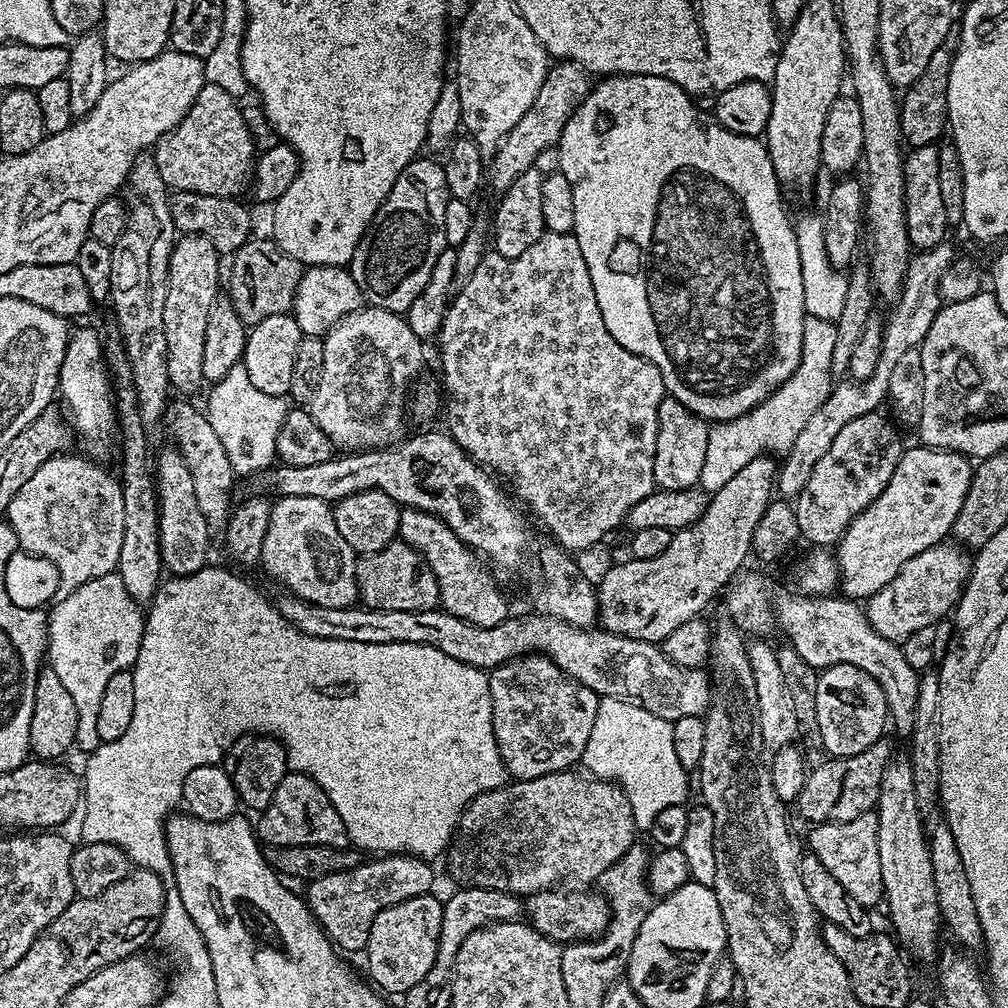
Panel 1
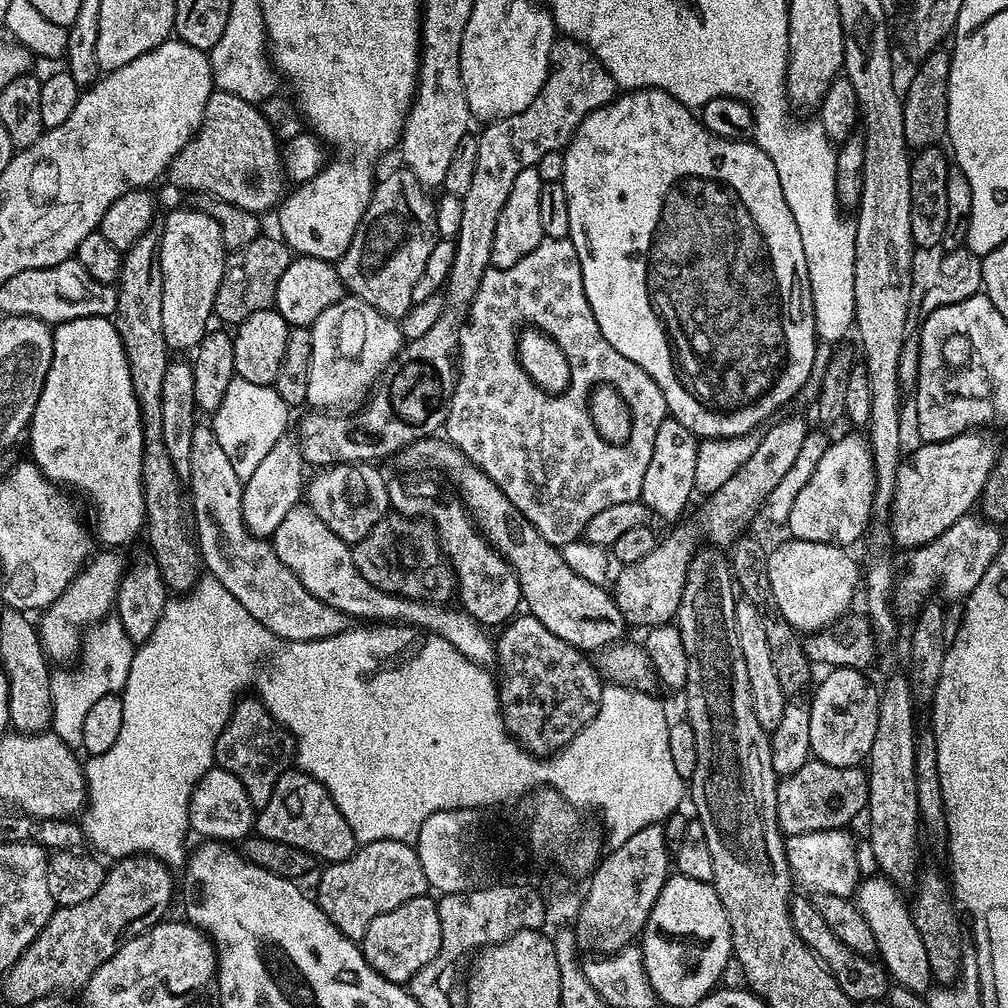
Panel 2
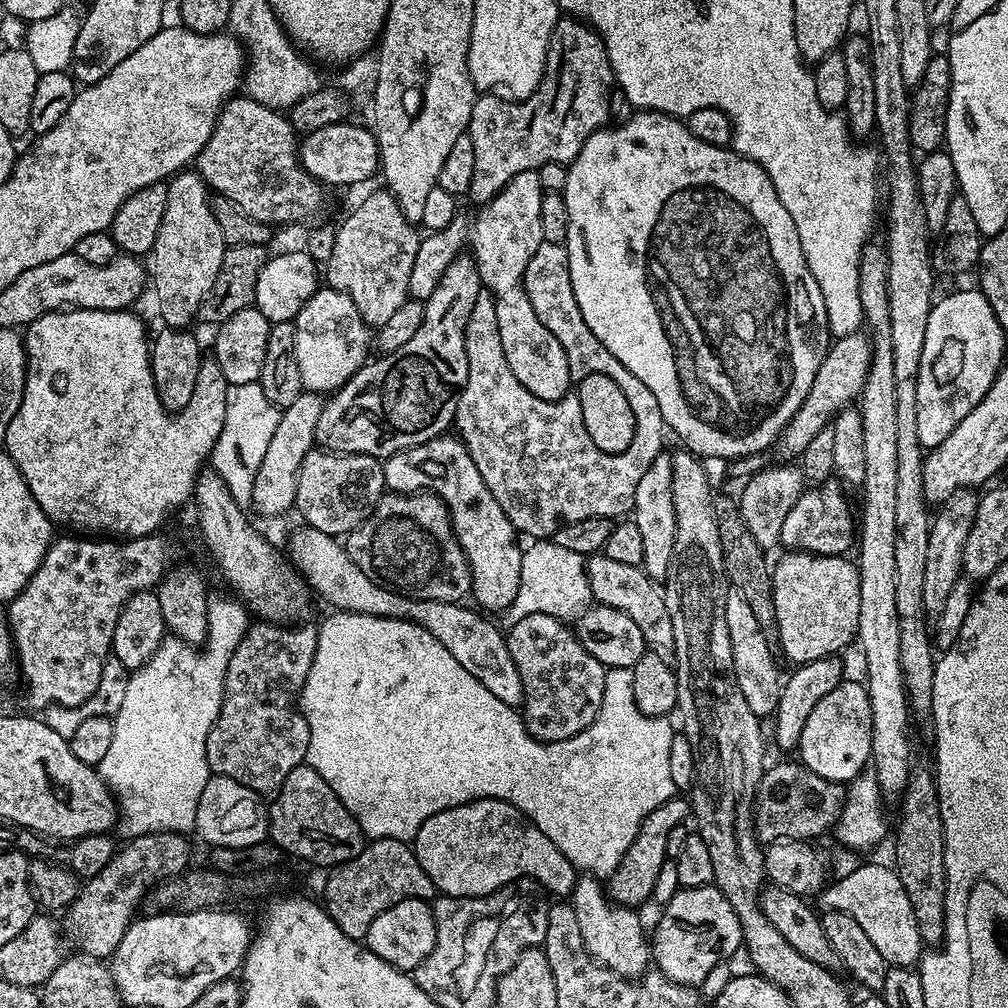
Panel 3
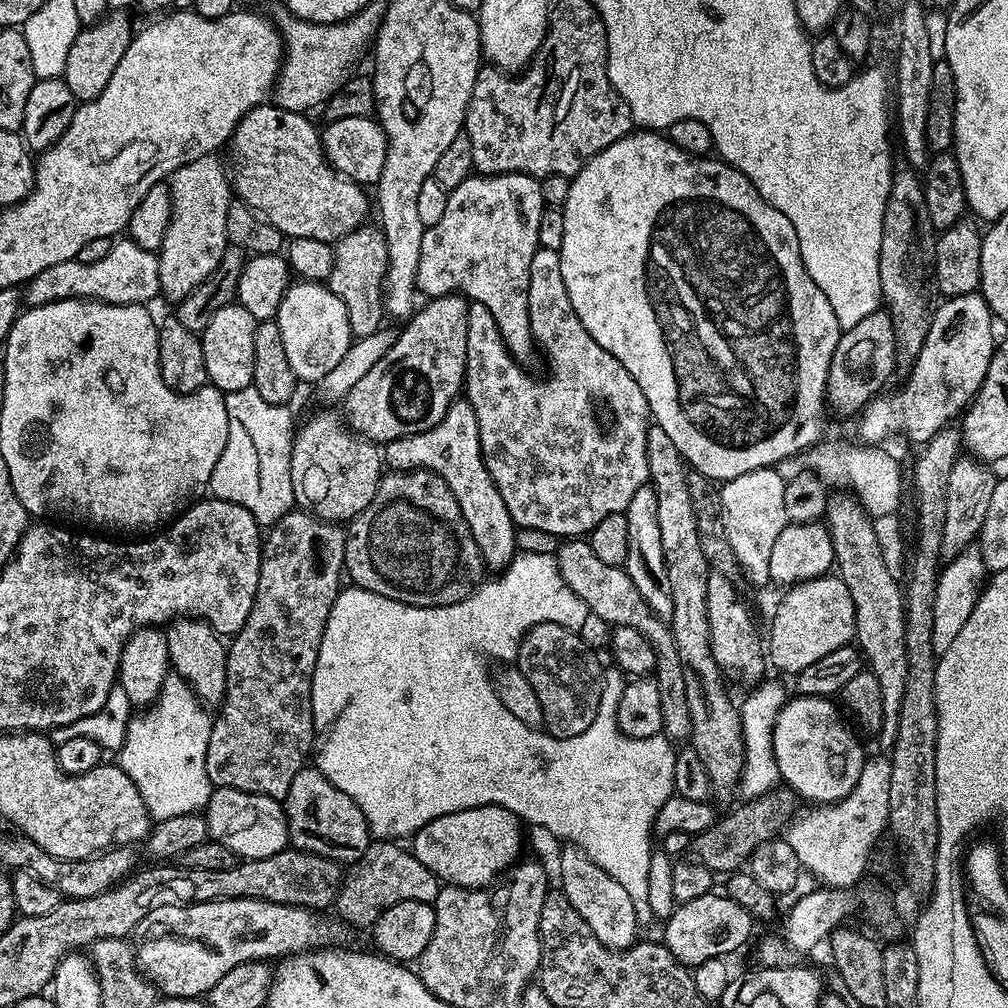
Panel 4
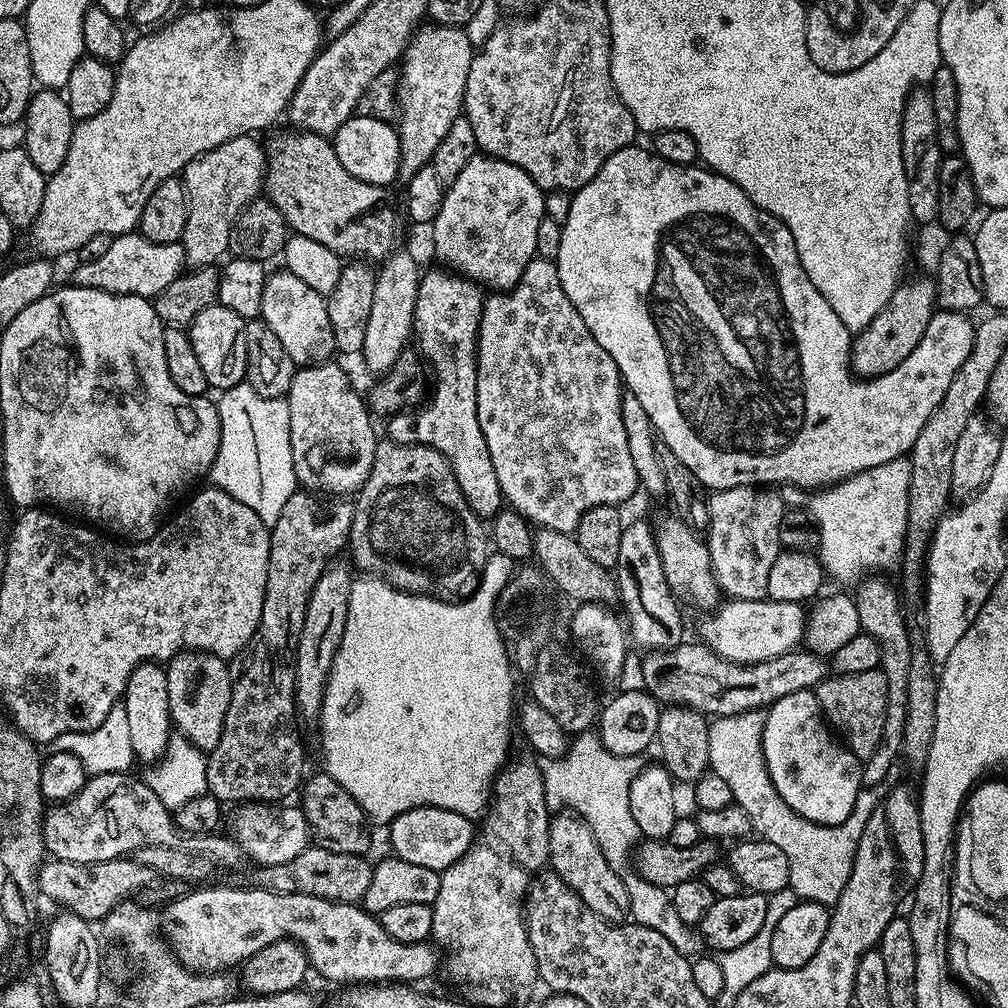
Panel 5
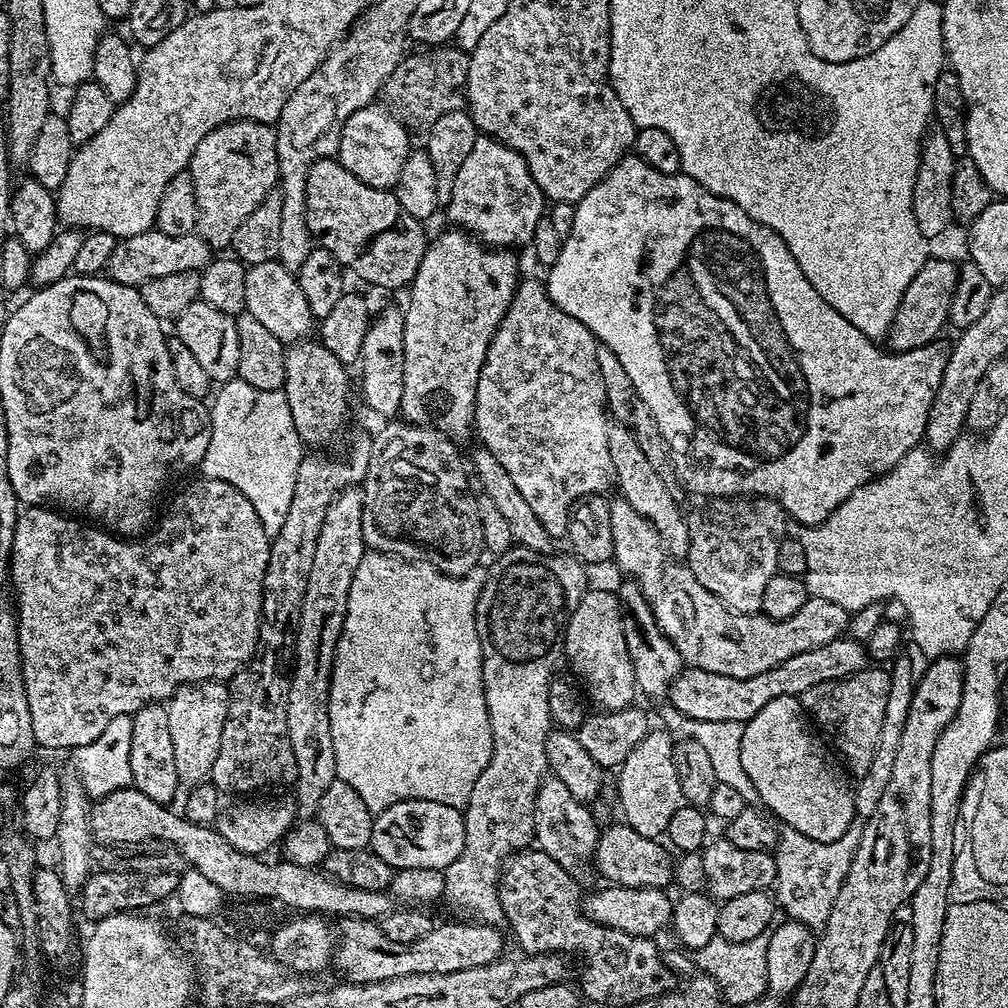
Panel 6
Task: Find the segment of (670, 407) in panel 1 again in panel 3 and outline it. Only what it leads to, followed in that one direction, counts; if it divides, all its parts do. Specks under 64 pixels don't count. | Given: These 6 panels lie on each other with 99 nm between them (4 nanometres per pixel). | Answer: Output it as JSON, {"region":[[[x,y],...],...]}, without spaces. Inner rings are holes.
{"region":[[[661,454],[650,462],[650,470],[642,474],[638,490],[634,490],[634,506],[630,516],[636,521],[642,534],[642,567],[651,580],[663,582],[668,579],[670,558],[674,554],[674,474],[671,455]]]}

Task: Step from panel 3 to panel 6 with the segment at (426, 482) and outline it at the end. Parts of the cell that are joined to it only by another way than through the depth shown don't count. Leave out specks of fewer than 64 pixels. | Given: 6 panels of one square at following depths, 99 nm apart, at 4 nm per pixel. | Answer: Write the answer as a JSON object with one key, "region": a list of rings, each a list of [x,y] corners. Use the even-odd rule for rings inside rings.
{"region":[[[463,230],[448,231],[452,232],[429,239],[422,262],[418,262],[418,274],[414,274],[406,292],[408,308],[403,309],[404,377],[399,415],[407,423],[426,424],[452,440],[463,442],[474,432],[478,378],[486,362],[486,350],[514,298],[522,273],[516,269],[511,251],[489,248]]]}

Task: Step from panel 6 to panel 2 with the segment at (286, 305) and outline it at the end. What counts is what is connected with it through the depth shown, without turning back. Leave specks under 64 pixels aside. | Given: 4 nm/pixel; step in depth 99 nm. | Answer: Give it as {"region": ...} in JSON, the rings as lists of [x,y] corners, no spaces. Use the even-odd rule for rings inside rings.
{"region":[[[351,294],[334,302],[334,306],[326,306],[310,327],[312,341],[306,398],[316,410],[340,410],[351,400],[363,401],[406,343],[397,321]]]}

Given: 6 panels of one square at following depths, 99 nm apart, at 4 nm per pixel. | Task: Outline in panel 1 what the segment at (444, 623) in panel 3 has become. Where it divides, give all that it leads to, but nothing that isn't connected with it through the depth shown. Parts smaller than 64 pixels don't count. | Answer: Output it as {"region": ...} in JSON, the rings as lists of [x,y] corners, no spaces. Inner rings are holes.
{"region":[[[279,497],[272,507],[267,522],[266,538],[260,555],[261,567],[280,582],[291,595],[308,604],[326,606],[327,609],[349,608],[357,603],[359,592],[356,580],[357,553],[338,531],[331,505],[318,498]]]}

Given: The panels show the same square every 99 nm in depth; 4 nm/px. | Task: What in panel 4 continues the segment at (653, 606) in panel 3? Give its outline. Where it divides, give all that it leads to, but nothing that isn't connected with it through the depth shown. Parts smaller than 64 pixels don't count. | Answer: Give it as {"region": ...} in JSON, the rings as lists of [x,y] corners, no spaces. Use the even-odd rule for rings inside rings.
{"region":[[[565,539],[557,547],[554,555],[566,586],[570,586],[570,590],[574,590],[574,594],[578,594],[578,598],[586,602],[589,613],[595,619],[597,616],[598,619],[605,620],[608,626],[617,628],[630,626],[652,643],[652,648],[657,654],[654,679],[658,686],[658,694],[662,698],[663,735],[673,742],[687,741],[691,737],[692,727],[690,706],[686,706],[684,663],[681,662],[676,649],[676,640],[672,636],[671,627],[656,616],[654,610],[650,610],[650,606],[646,606],[642,594],[638,594],[638,588],[634,586],[634,582],[630,582],[630,574],[621,566],[606,566],[606,562],[601,562],[594,555],[594,550],[588,545],[587,539]]]}

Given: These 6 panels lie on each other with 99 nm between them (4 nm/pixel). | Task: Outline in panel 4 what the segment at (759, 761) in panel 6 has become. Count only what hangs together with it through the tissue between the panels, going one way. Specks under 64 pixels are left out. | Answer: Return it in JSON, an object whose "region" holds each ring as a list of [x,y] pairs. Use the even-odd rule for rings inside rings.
{"region":[[[793,695],[782,706],[772,731],[779,779],[801,801],[812,800],[808,802],[816,806],[834,804],[846,798],[846,794],[854,790],[854,782],[858,782],[866,759],[866,751],[856,741],[857,733],[844,725],[841,709],[832,703],[826,696]]]}

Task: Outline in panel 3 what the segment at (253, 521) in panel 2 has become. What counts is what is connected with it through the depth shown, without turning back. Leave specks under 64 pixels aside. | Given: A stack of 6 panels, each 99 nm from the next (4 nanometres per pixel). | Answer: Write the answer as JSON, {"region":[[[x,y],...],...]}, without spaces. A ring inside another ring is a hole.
{"region":[[[306,390],[290,406],[282,409],[278,426],[270,437],[270,446],[266,446],[262,466],[258,466],[258,474],[254,478],[251,507],[257,508],[262,515],[280,516],[287,508],[291,509],[295,505],[298,470],[302,470],[302,462],[306,454],[313,451],[316,444],[316,427],[324,402],[325,397],[321,393]]]}

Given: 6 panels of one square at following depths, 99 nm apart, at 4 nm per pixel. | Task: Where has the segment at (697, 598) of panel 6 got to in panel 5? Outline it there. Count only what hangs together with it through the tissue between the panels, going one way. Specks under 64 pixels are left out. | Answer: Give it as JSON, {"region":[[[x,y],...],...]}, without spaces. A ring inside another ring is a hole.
{"region":[[[729,599],[700,624],[699,639],[724,660],[735,664],[757,664],[793,651],[805,639],[804,604],[777,600]]]}

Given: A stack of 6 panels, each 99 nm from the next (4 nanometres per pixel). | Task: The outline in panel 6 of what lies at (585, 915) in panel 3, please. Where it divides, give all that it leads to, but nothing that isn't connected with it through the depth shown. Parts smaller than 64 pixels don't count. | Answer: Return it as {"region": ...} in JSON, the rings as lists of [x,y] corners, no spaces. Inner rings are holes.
{"region":[[[555,778],[545,779],[534,802],[535,847],[550,854],[558,866],[570,873],[575,873],[576,868],[584,868],[587,864],[589,867],[596,854],[596,843],[600,840],[601,829],[596,828],[596,820],[588,808],[591,807],[585,801],[574,798],[567,786],[562,786],[562,782]]]}

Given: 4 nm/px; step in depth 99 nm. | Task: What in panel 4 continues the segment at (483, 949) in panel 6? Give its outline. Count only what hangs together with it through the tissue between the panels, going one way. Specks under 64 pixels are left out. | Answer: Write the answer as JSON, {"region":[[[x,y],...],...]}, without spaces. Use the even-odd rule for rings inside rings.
{"region":[[[250,898],[215,900],[186,906],[158,906],[158,910],[150,910],[150,914],[142,918],[134,933],[135,939],[140,939],[140,945],[137,943],[134,948],[136,963],[165,997],[200,998],[212,989],[214,982],[219,982],[229,970],[234,970],[234,966],[242,962],[273,958],[272,956],[283,958],[294,952],[306,952],[327,945],[332,928],[316,916],[319,915],[310,908]]]}

